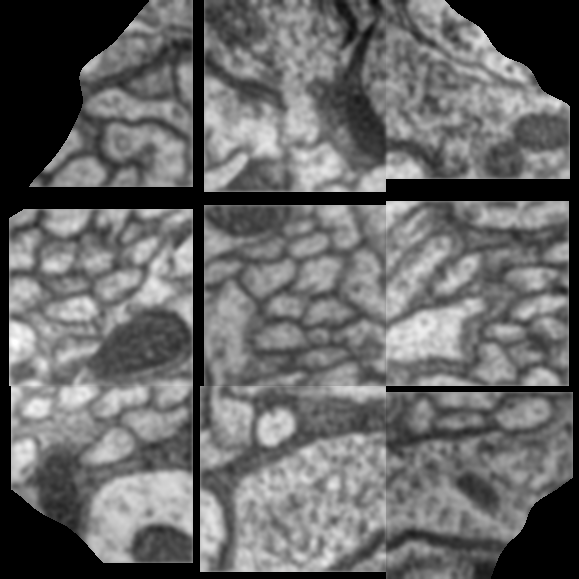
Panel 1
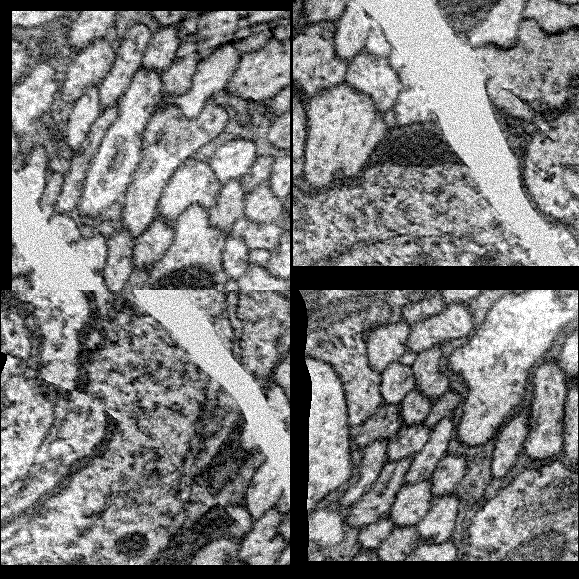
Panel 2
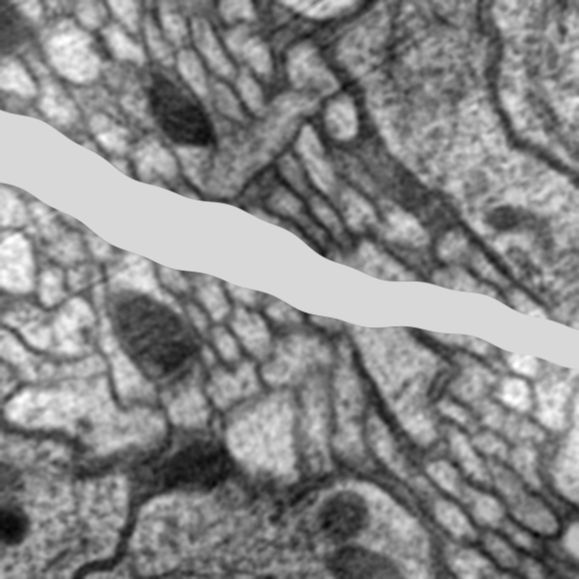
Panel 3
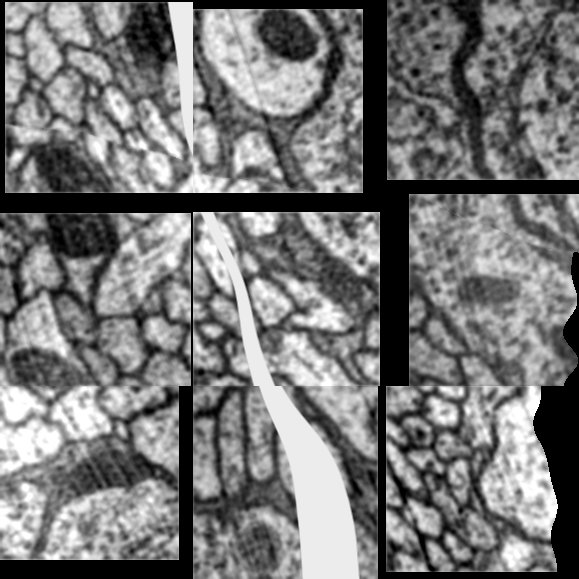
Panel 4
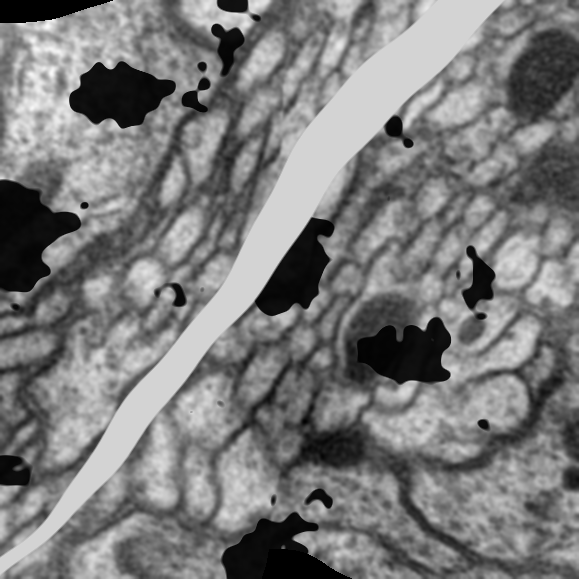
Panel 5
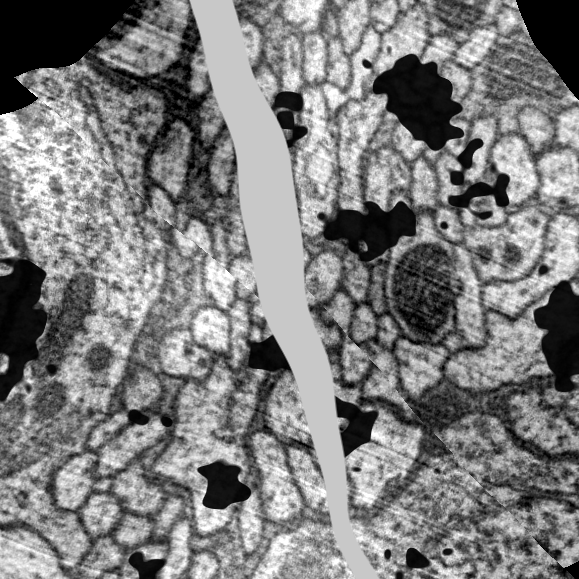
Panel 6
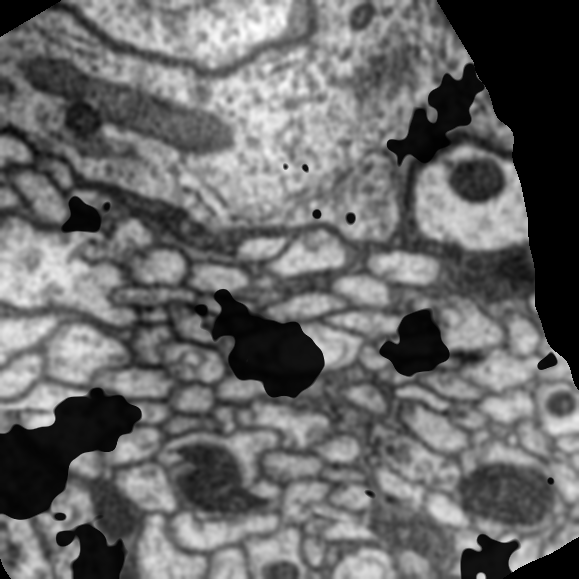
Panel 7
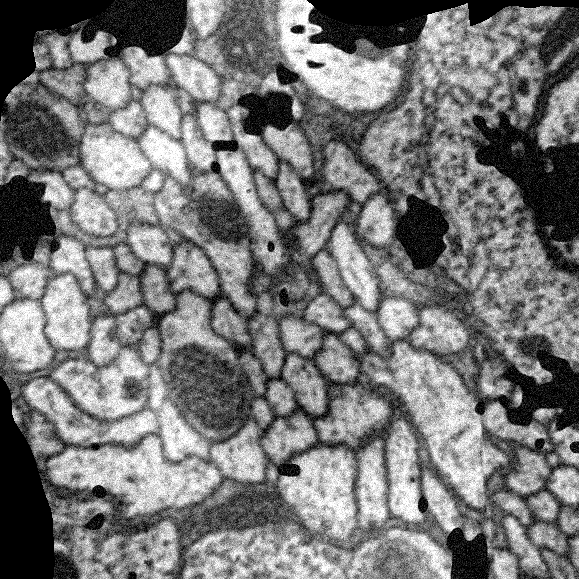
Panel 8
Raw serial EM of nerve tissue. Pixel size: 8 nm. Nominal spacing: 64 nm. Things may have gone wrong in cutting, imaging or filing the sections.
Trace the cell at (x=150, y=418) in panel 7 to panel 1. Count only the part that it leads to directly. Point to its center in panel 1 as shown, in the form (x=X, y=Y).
(x=315, y=242)

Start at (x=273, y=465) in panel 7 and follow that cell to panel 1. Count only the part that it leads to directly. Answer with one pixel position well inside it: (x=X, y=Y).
(x=114, y=285)

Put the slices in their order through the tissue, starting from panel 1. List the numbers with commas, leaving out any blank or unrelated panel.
1, 4, 3, 8, 2, 6, 5, 7

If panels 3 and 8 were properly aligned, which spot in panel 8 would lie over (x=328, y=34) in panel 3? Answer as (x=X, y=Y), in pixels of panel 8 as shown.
(x=364, y=130)

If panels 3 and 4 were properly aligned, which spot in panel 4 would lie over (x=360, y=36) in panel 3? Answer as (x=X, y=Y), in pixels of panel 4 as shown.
(x=309, y=132)

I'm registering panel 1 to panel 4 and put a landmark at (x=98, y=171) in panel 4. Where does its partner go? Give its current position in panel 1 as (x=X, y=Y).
(x=143, y=374)

